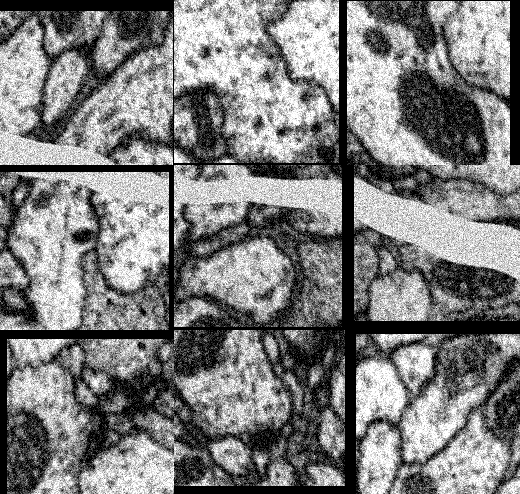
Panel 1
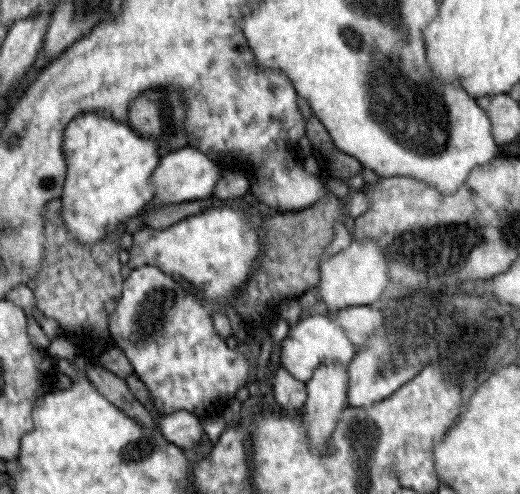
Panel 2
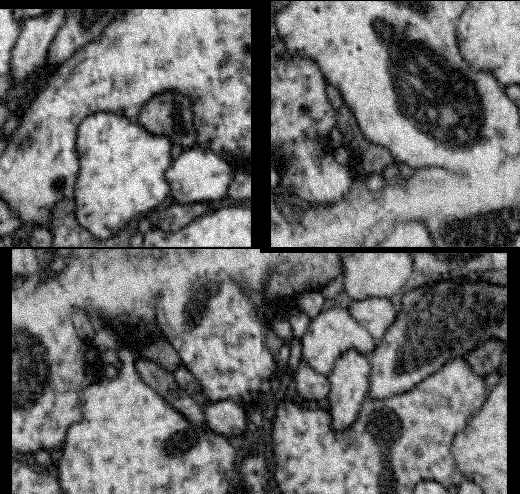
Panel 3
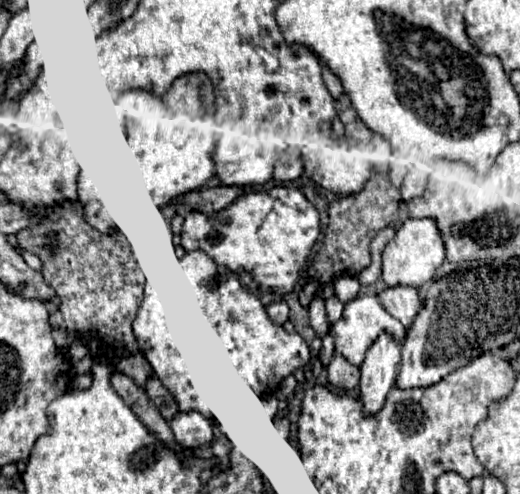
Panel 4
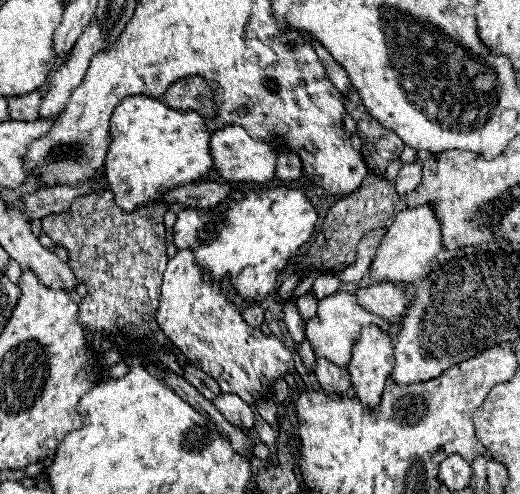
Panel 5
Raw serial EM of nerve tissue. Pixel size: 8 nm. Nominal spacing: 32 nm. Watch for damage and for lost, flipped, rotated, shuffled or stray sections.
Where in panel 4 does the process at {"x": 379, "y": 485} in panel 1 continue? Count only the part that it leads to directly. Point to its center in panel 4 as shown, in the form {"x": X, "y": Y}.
{"x": 383, "y": 362}

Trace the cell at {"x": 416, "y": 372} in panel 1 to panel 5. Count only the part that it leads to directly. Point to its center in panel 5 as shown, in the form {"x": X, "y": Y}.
{"x": 383, "y": 298}

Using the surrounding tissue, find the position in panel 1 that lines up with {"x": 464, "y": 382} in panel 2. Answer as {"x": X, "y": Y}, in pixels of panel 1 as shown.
{"x": 516, "y": 429}

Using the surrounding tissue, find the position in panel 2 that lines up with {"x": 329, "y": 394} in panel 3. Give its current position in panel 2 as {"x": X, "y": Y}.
{"x": 307, "y": 400}

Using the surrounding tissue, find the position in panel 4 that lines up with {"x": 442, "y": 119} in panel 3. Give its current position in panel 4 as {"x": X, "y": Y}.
{"x": 445, "y": 108}

